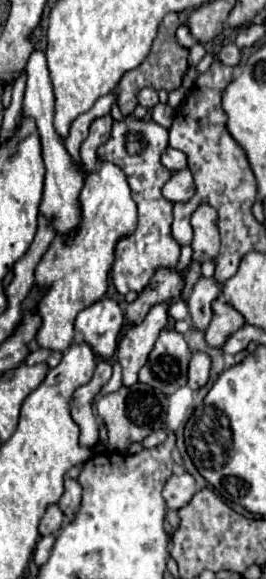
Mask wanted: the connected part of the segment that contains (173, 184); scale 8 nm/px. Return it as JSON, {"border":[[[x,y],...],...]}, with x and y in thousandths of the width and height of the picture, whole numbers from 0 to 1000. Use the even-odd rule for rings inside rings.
{"border":[[[673,294],[643,304],[643,311],[613,321],[613,339],[635,349],[711,349],[733,335],[733,314],[711,294]]]}

